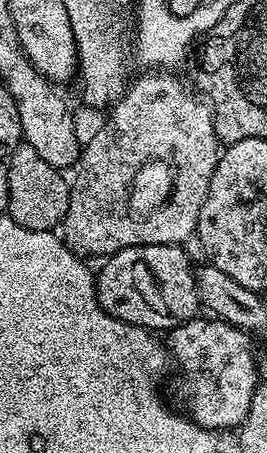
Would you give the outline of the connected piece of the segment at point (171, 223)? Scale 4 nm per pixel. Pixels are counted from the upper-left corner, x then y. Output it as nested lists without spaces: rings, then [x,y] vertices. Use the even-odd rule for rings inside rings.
[[[151,72],[141,77],[132,87],[128,87],[122,95],[110,107],[111,115],[103,122],[103,127],[92,136],[86,139],[81,150],[81,161],[78,163],[79,175],[71,182],[71,195],[69,196],[69,208],[67,215],[61,223],[61,237],[67,246],[77,255],[88,256],[87,254],[103,254],[110,256],[117,251],[130,246],[137,245],[180,245],[186,243],[186,238],[196,233],[199,225],[199,213],[201,204],[209,192],[209,180],[215,171],[215,165],[219,162],[221,143],[215,135],[215,115],[211,113],[211,107],[202,97],[195,98],[196,91],[190,85],[186,86],[179,78],[174,78],[171,72]]]

